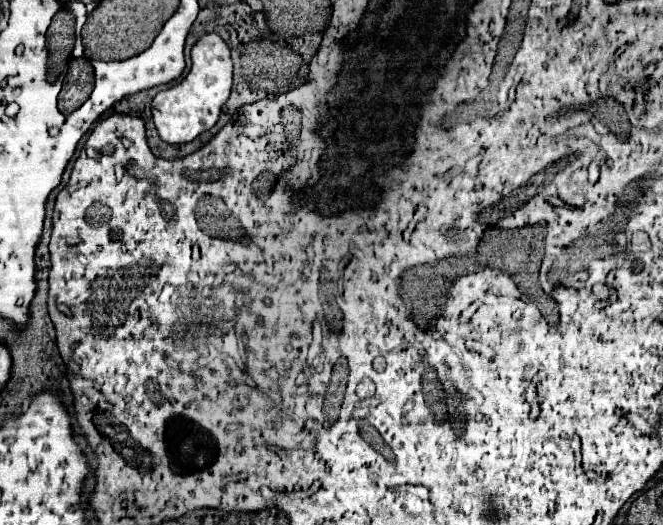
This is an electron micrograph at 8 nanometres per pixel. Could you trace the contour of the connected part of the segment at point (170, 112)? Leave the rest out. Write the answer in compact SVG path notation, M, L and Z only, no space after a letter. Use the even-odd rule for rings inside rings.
M217 33L203 35L191 51L193 67L187 77L165 91L159 91L151 103L153 121L159 131L159 137L169 145L183 145L191 143L201 133L213 129L219 121L221 109L231 93L233 83L233 61L229 55L227 43Z

